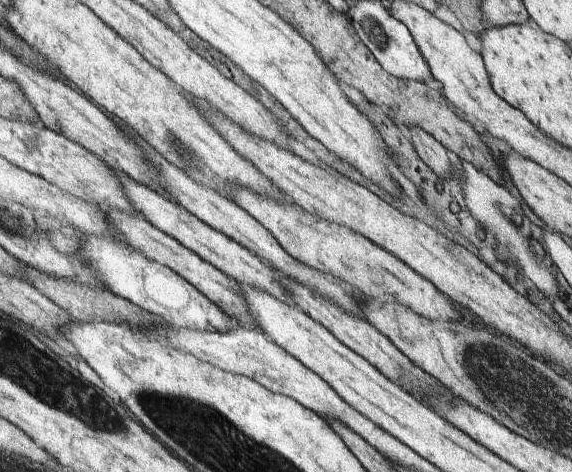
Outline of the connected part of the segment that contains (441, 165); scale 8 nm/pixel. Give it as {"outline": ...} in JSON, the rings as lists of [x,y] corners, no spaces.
{"outline":[[[409,127],[412,134],[412,143],[418,152],[420,159],[435,173],[440,179],[447,179],[451,171],[451,162],[448,153],[432,135],[420,129],[420,127]]]}

